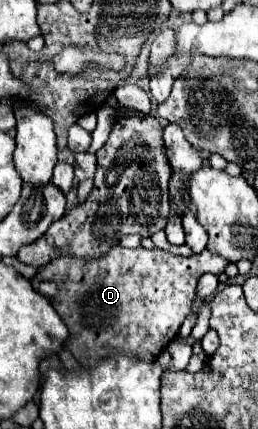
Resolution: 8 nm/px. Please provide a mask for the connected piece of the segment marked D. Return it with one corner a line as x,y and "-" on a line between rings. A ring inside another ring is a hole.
116,245
96,259
58,257
40,269
38,279
58,285
58,295
50,301
70,333
64,347
78,363
94,365
98,357
110,357
116,351
130,351
142,361
154,361
178,337
178,329
196,299
198,279
204,273
224,273
228,263
226,257
208,249
200,255
180,257
156,247
126,249

